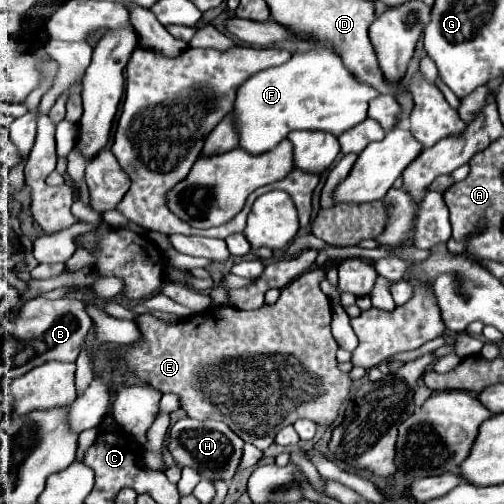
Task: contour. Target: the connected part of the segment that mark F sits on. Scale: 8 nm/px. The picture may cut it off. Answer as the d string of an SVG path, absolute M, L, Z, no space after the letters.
M315 46L297 50L287 64L251 76L237 90L233 112L239 126L239 148L251 154L263 154L293 130L327 130L339 136L365 120L367 106L375 96L381 94L373 86L357 80L333 48Z

